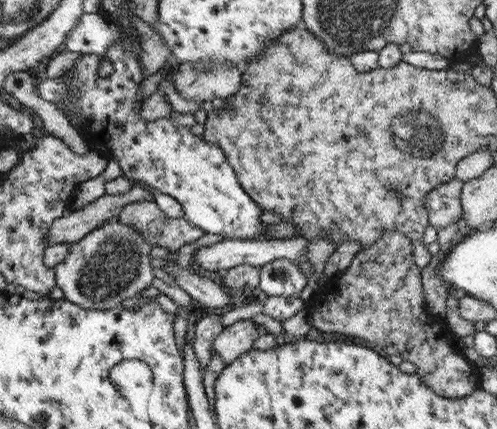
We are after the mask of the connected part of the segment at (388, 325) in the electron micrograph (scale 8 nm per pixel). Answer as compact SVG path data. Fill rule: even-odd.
M385 232L381 240L358 251L350 266L332 277L334 287L326 290L312 302L311 324L322 332L334 332L342 340L354 340L354 344L372 344L374 352L386 352L390 360L402 360L415 366L415 375L422 379L434 393L444 398L470 395L479 387L478 368L459 352L455 344L457 336L449 330L443 318L434 317L423 307L421 268L413 259L413 243L401 232Z

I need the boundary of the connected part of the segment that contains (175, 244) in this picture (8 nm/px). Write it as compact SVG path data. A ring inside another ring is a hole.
M138 201L124 205L123 209L116 217L120 222L131 224L131 226L140 229L140 231L144 233L144 237L146 237L148 241L152 241L152 246L167 248L170 251L178 251L184 244L194 242L194 240L202 238L206 233L201 228L190 224L184 217L172 218L167 214L164 214L156 201Z

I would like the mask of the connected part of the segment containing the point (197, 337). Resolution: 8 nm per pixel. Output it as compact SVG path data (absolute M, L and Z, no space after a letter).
M212 311L200 317L194 328L193 349L204 372L213 356L214 339L225 329L221 321L222 314Z

